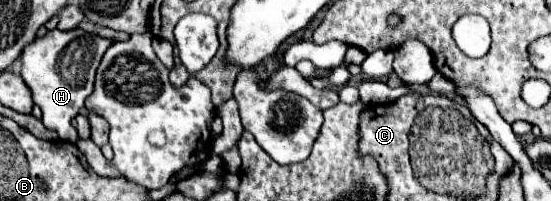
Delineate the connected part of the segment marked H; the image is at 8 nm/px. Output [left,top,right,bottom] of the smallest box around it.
[22,28,112,142]

